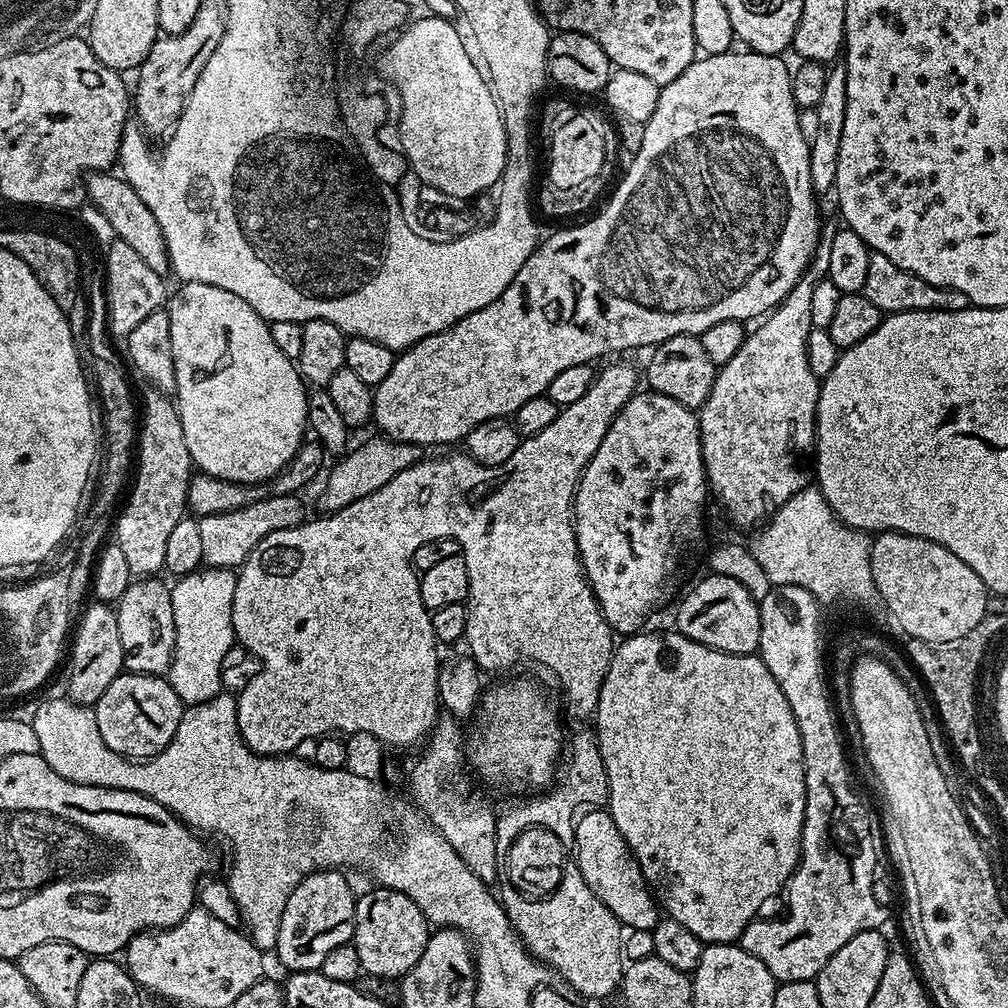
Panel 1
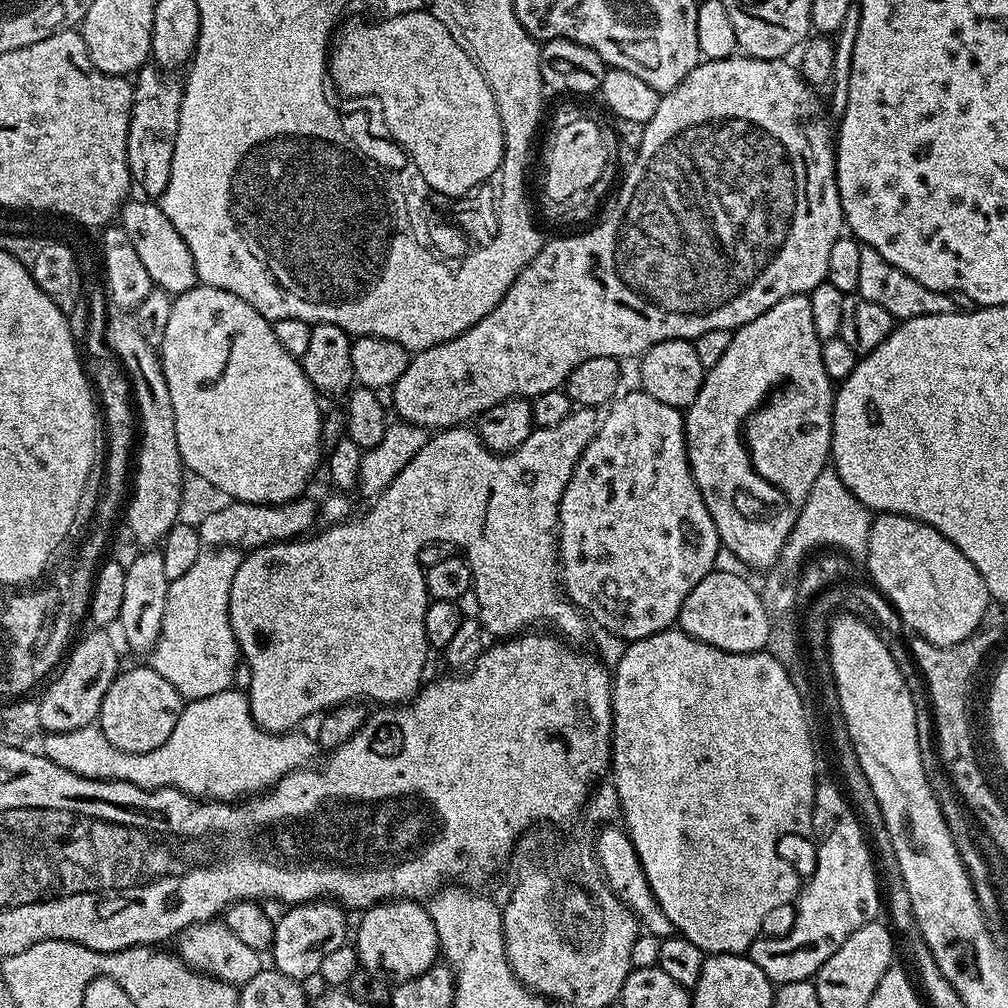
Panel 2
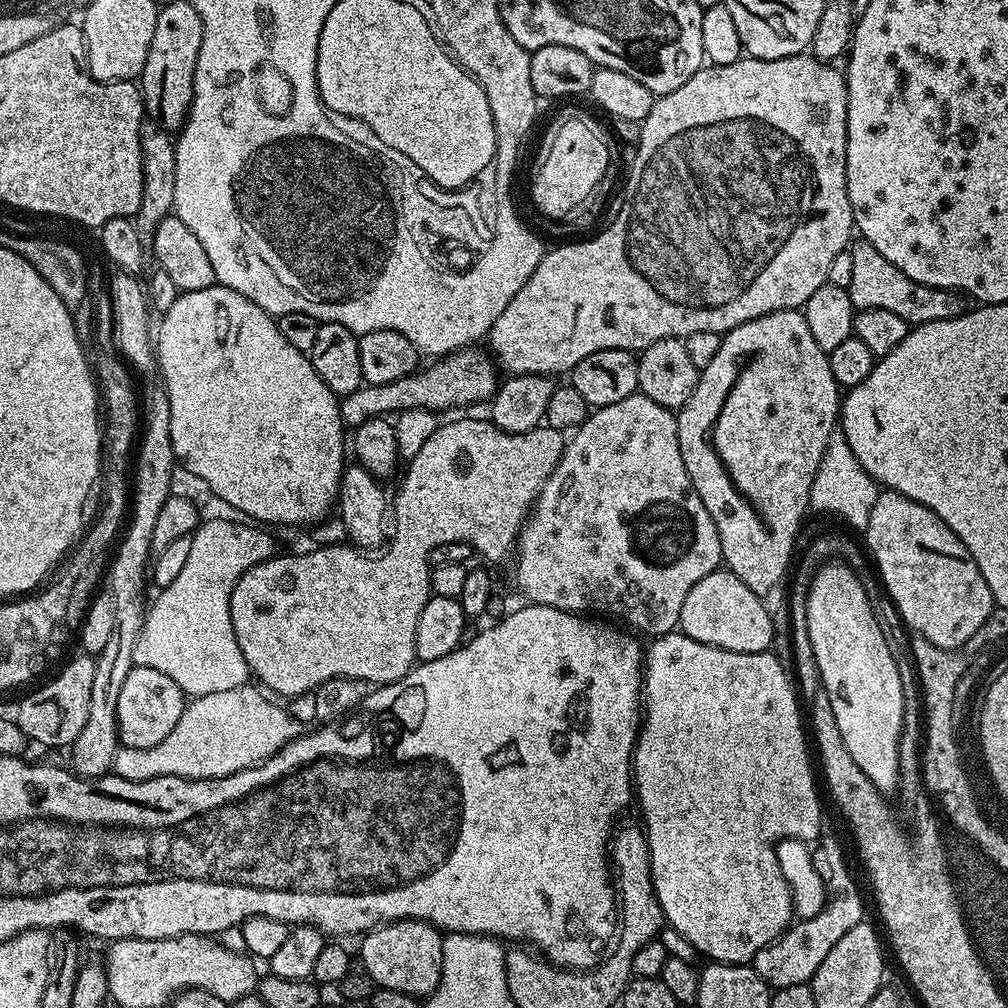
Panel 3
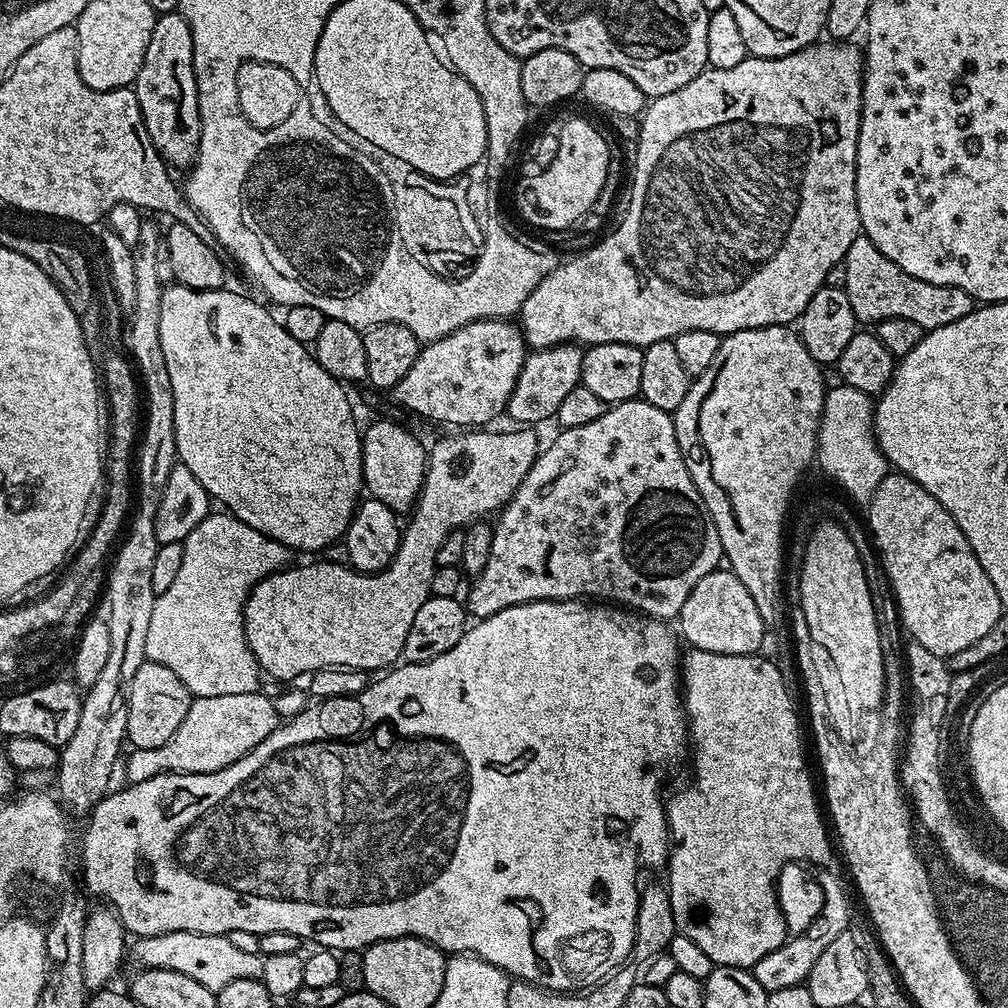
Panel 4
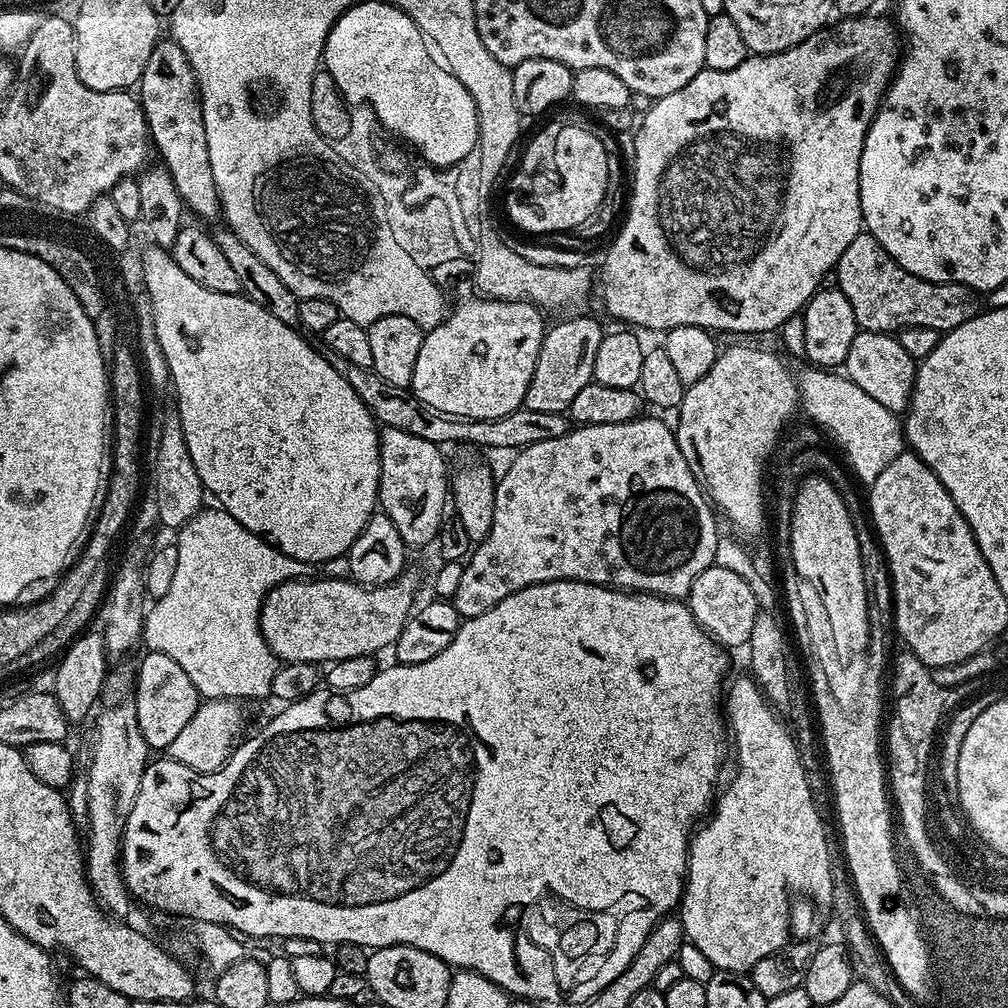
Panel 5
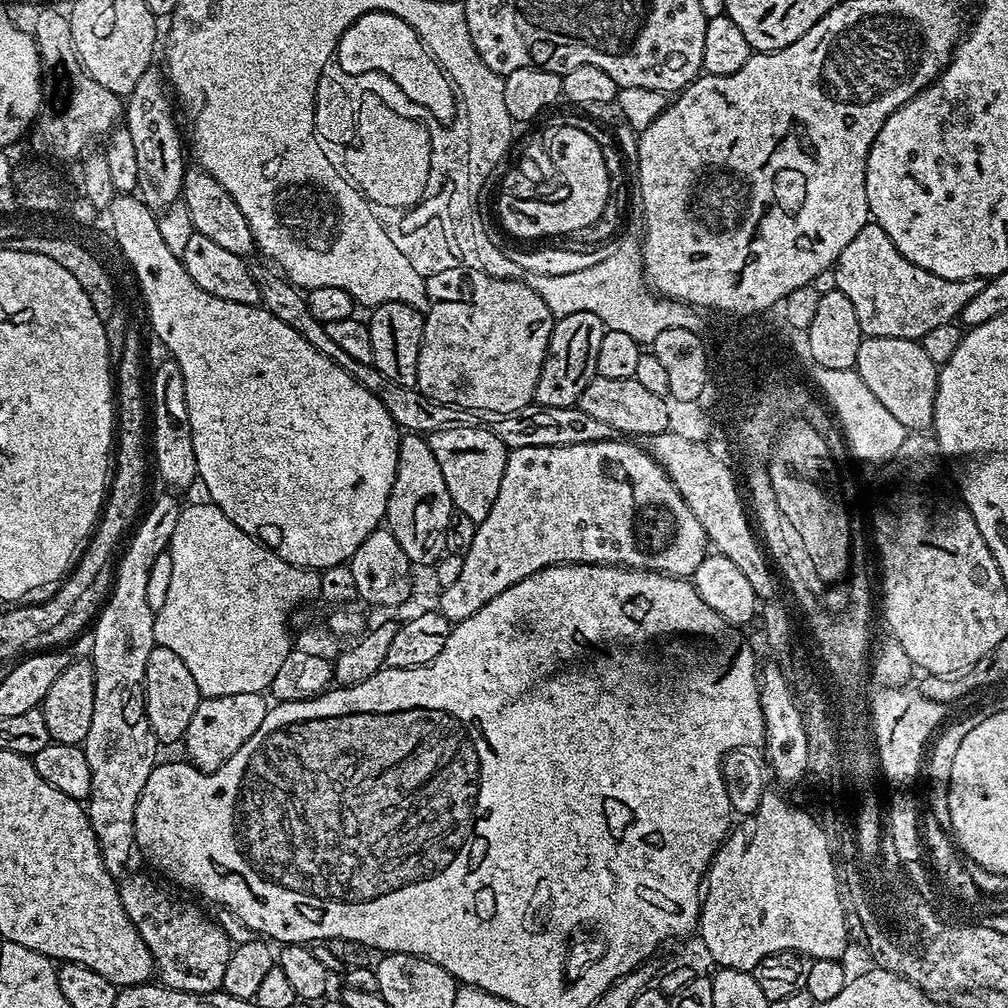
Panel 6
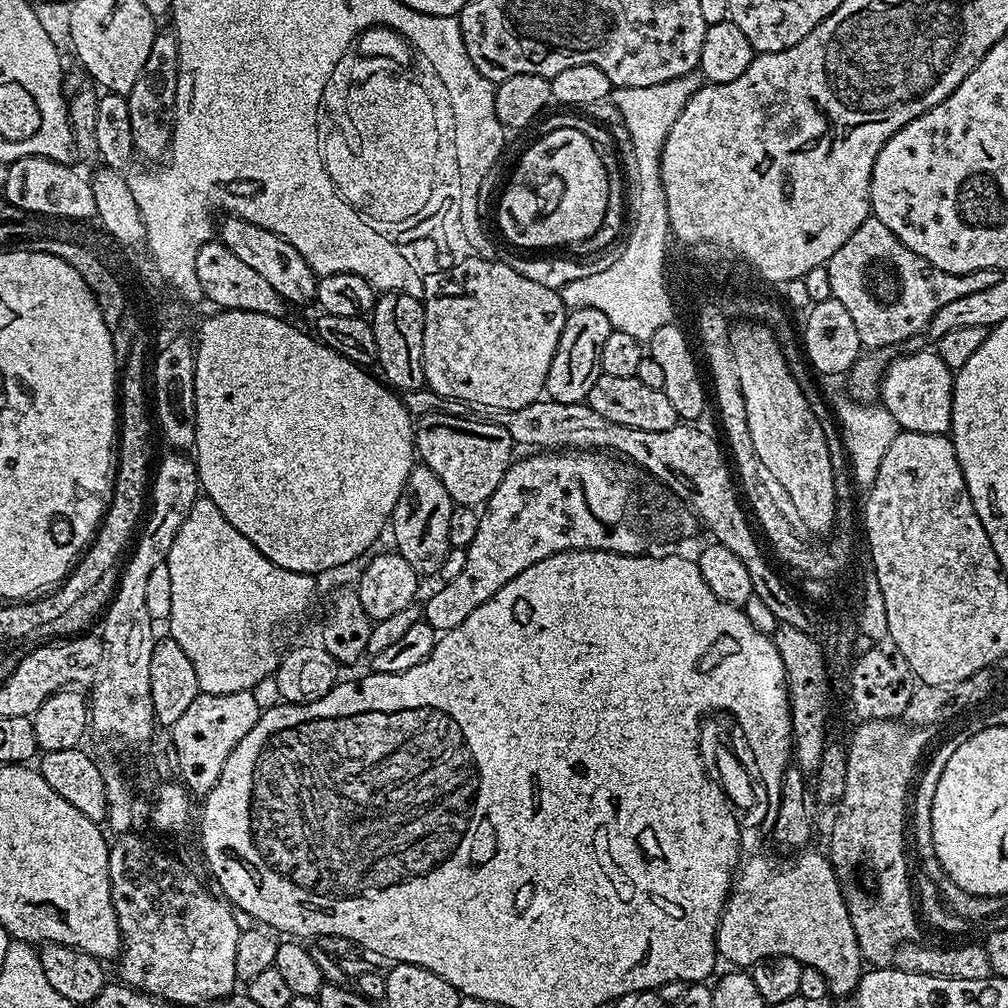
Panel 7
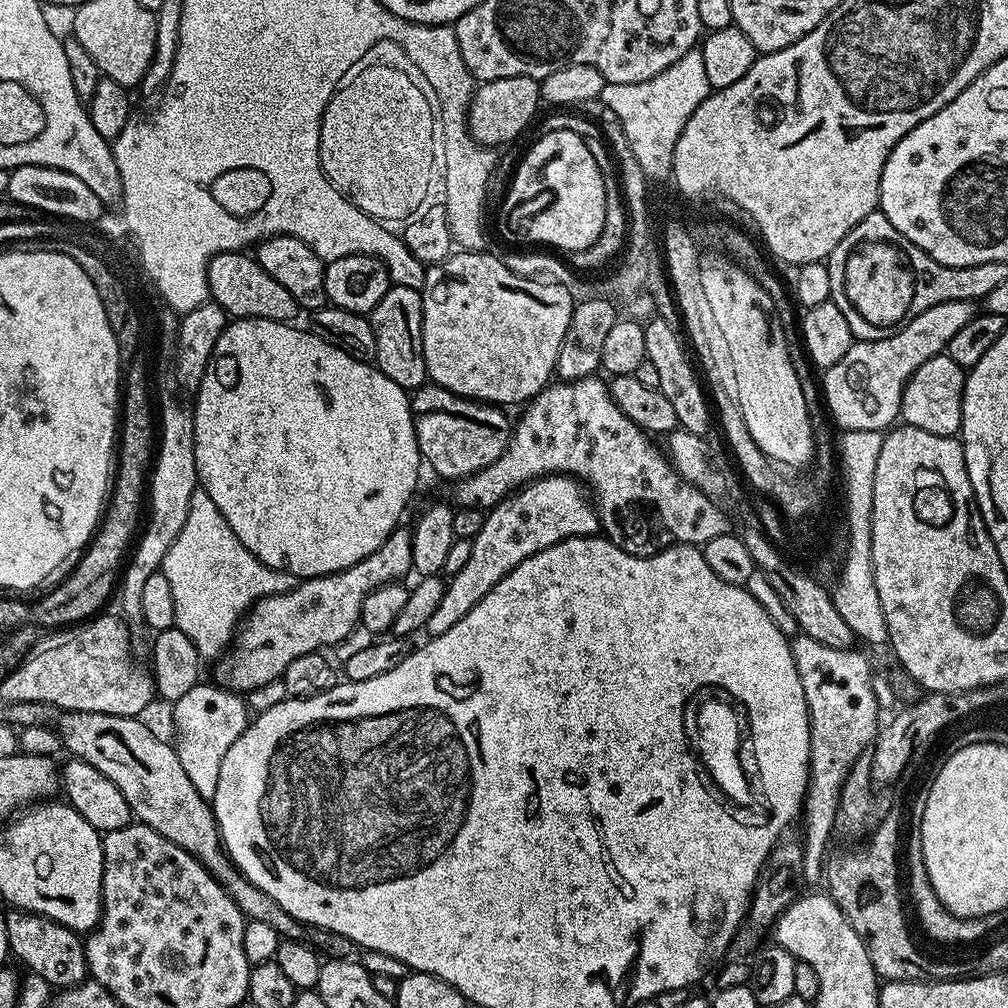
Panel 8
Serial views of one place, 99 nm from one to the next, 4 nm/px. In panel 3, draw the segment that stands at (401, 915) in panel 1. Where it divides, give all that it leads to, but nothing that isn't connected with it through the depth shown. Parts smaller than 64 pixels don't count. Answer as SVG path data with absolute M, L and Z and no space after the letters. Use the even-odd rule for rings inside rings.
M396 920L393 924L373 928L359 941L358 959L379 987L427 998L436 991L442 978L443 941L441 929L433 924L424 920Z

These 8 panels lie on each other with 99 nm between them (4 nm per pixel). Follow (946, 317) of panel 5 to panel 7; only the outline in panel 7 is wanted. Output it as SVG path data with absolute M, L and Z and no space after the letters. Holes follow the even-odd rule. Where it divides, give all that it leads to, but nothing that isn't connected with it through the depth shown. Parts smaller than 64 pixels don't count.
M875 218L864 220L862 226L858 226L858 230L854 230L854 235L856 235L854 240L874 240L872 236L876 236L876 240L886 240L886 250L878 250L878 254L874 254L872 276L868 272L868 276L858 278L858 282L854 278L838 278L838 253L836 252L828 259L826 267L830 274L832 299L842 302L842 306L846 306L854 326L858 329L861 345L868 350L885 350L884 348L890 347L891 344L900 344L903 340L918 335L919 332L923 333L927 329L928 323L934 318L934 314L938 314L938 310L942 310L942 306L954 302L957 298L966 298L966 294L975 294L977 290L986 290L990 286L994 286L994 282L1002 279L1001 269L998 268L974 270L966 274L954 274L936 268L936 274L934 276L930 274L930 280L934 278L934 284L930 284L930 288L908 288L908 284L904 288L904 278L918 280L920 266L922 266L922 272L924 270L933 272L935 267L921 256L917 260L912 260L914 250L910 250L910 246L903 244L881 220Z

